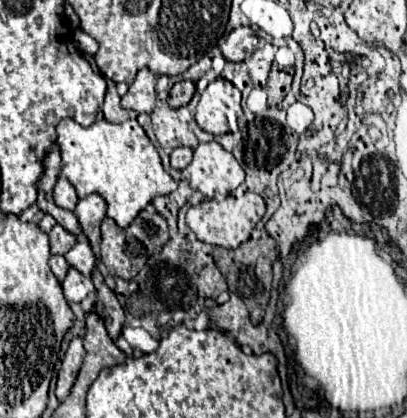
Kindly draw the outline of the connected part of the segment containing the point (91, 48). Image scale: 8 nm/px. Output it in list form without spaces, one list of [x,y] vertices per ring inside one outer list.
[[[78,29],[75,32],[74,42],[82,52],[94,55],[98,51],[98,48],[99,48],[98,43],[90,35],[80,31],[83,31],[83,30]]]

